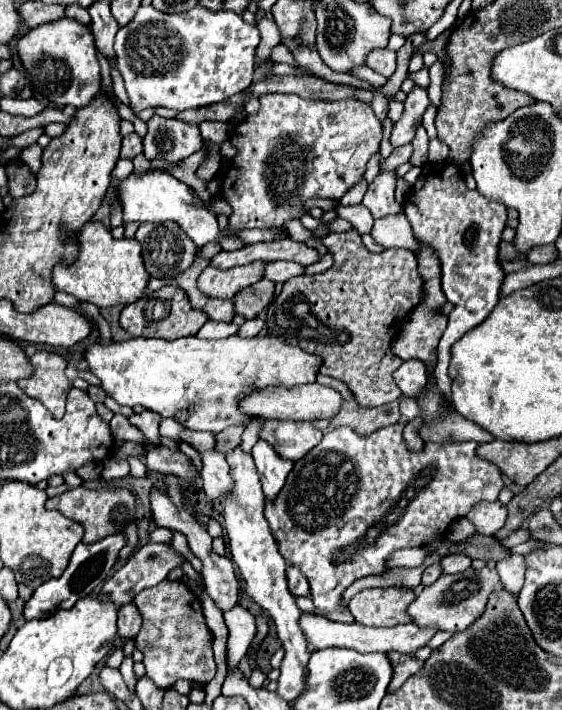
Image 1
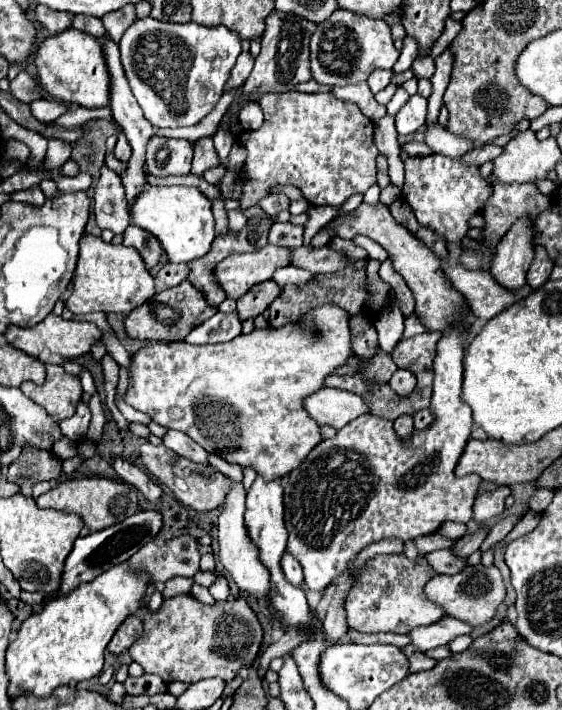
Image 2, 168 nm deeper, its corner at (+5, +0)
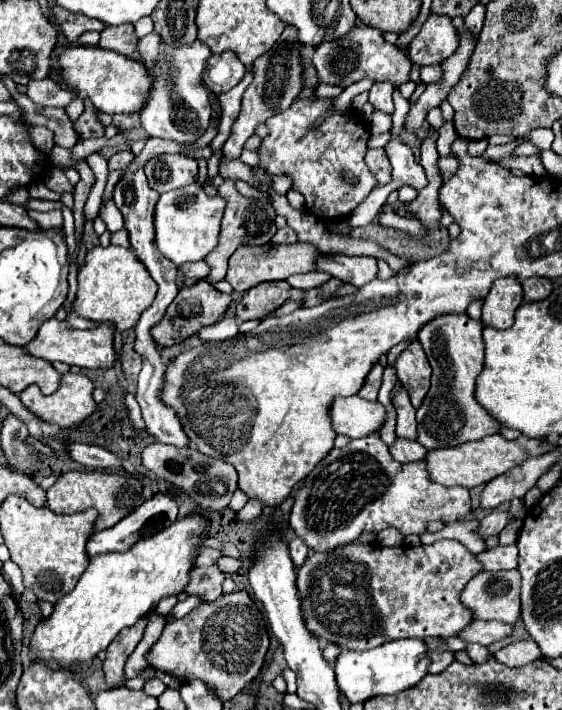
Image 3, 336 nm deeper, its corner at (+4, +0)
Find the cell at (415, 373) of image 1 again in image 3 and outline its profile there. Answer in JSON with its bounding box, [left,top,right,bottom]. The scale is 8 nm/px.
[393,390,417,440]

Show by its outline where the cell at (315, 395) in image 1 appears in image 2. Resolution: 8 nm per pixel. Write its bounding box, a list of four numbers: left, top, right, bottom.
[304,386,368,430]

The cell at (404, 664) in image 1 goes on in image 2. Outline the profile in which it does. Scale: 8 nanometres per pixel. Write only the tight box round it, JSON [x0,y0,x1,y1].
[402,646,436,672]

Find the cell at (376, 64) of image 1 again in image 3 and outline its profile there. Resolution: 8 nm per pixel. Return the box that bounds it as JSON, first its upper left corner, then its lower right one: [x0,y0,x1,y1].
[369,82,393,114]

